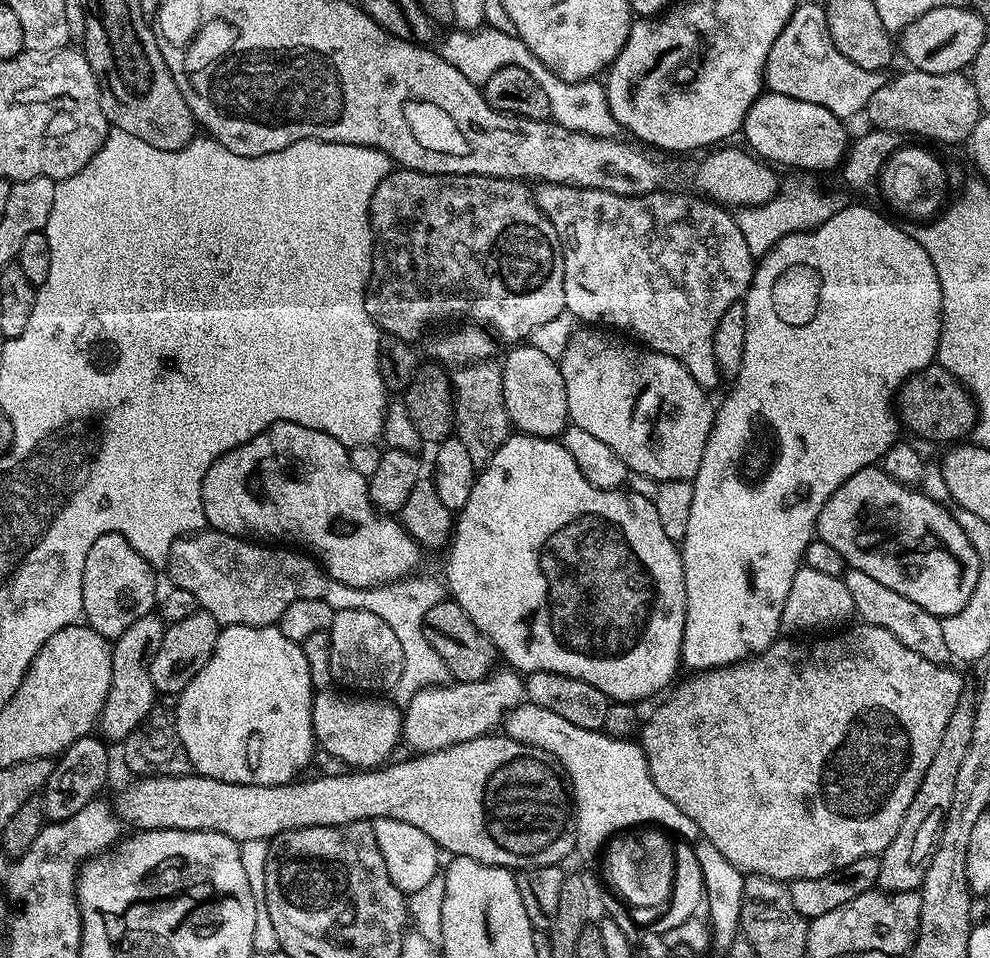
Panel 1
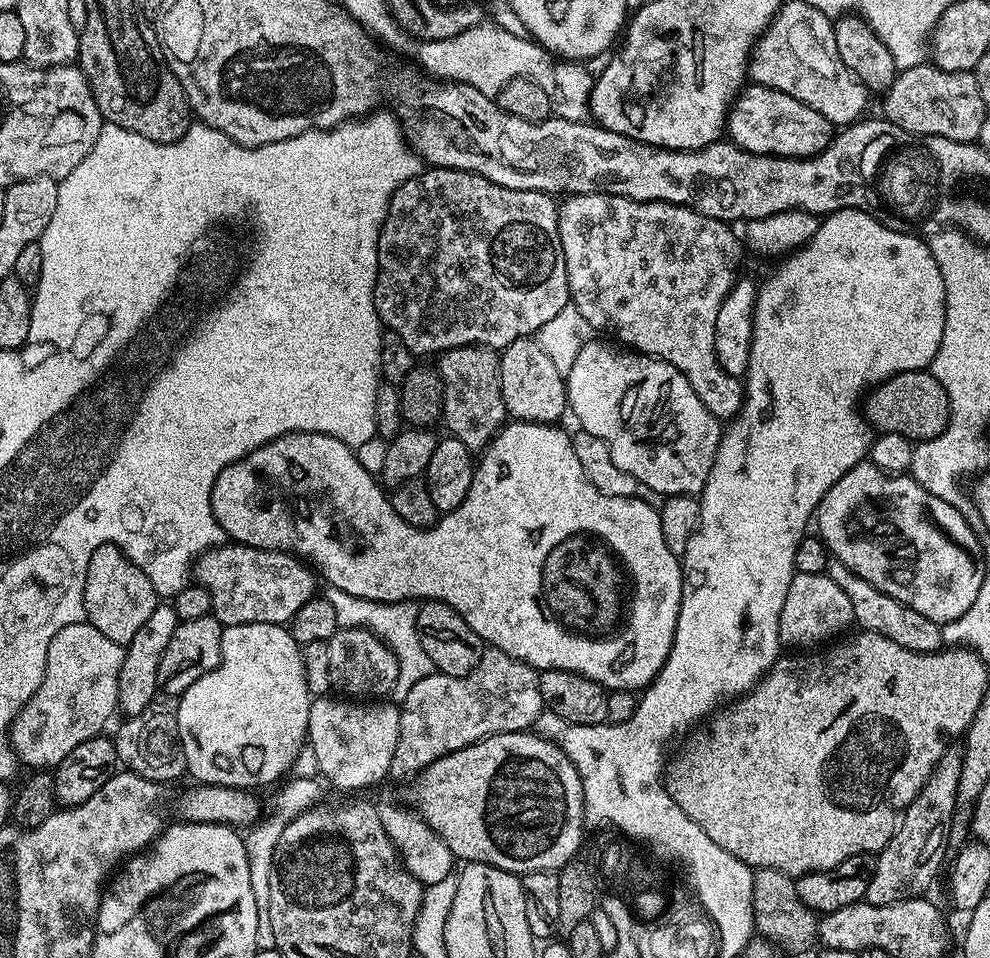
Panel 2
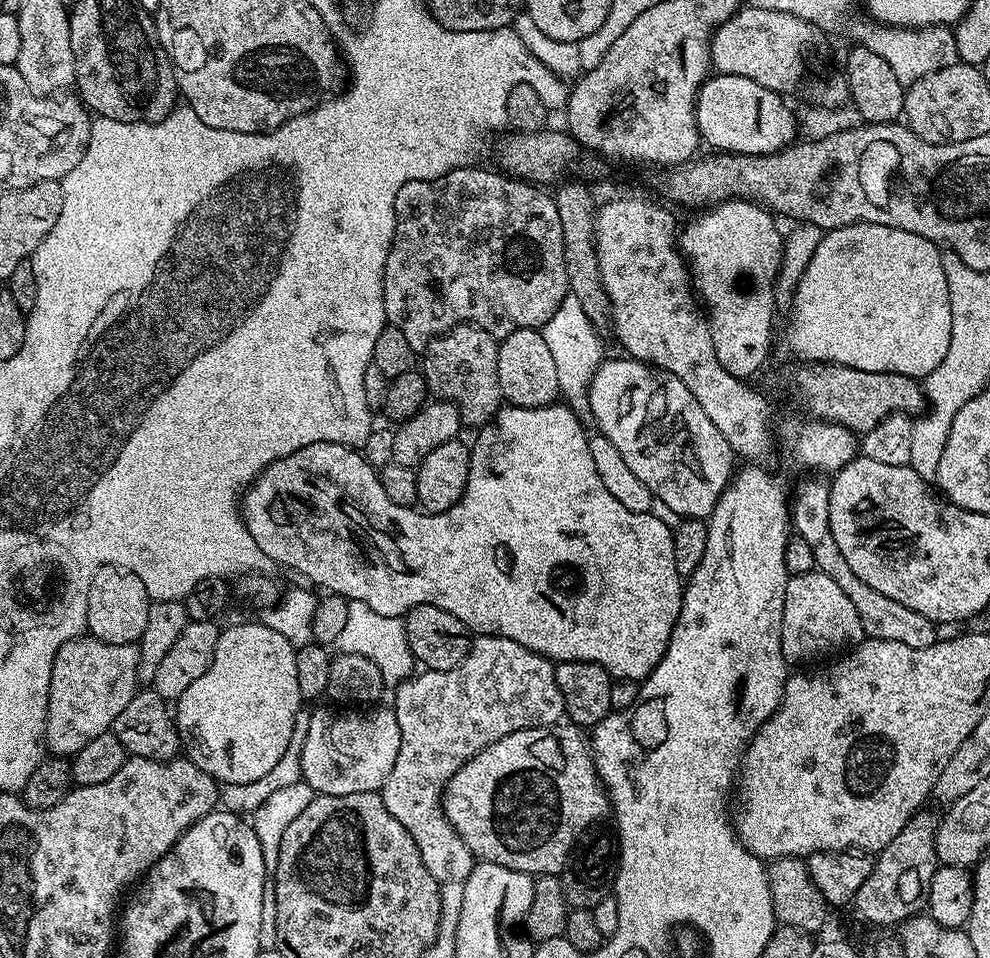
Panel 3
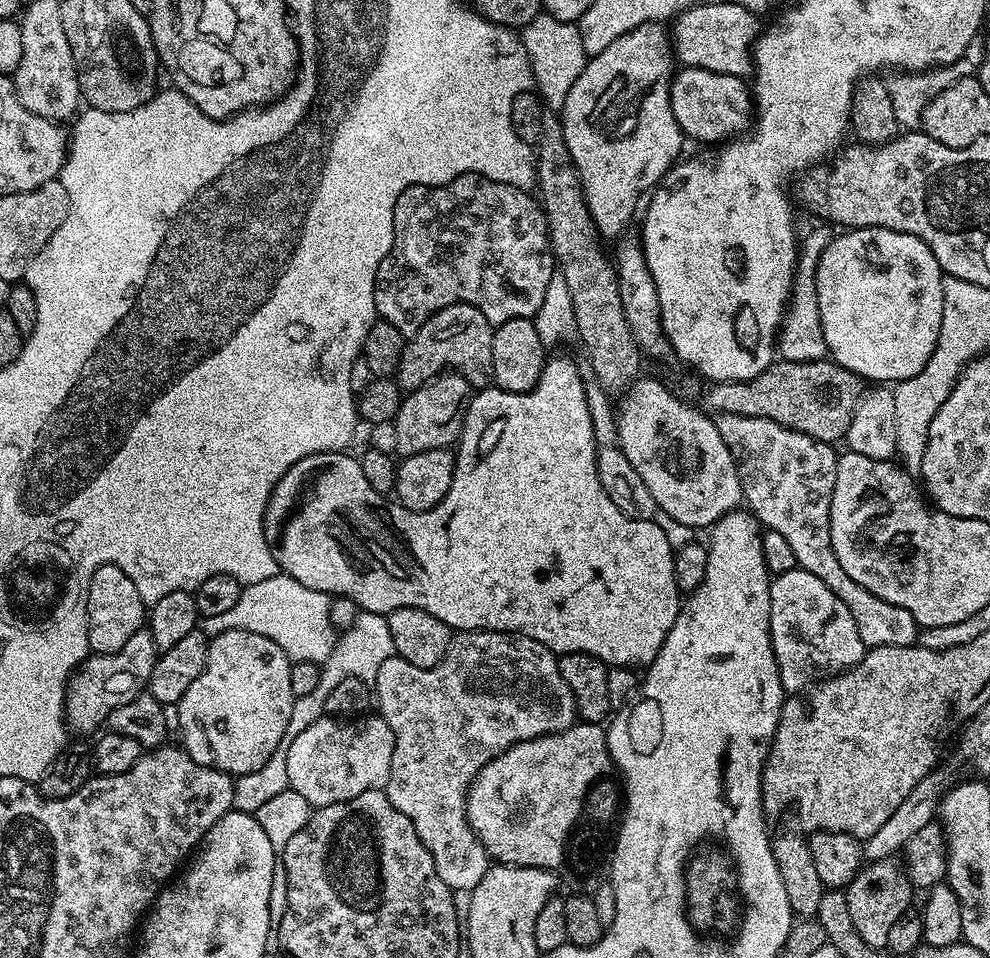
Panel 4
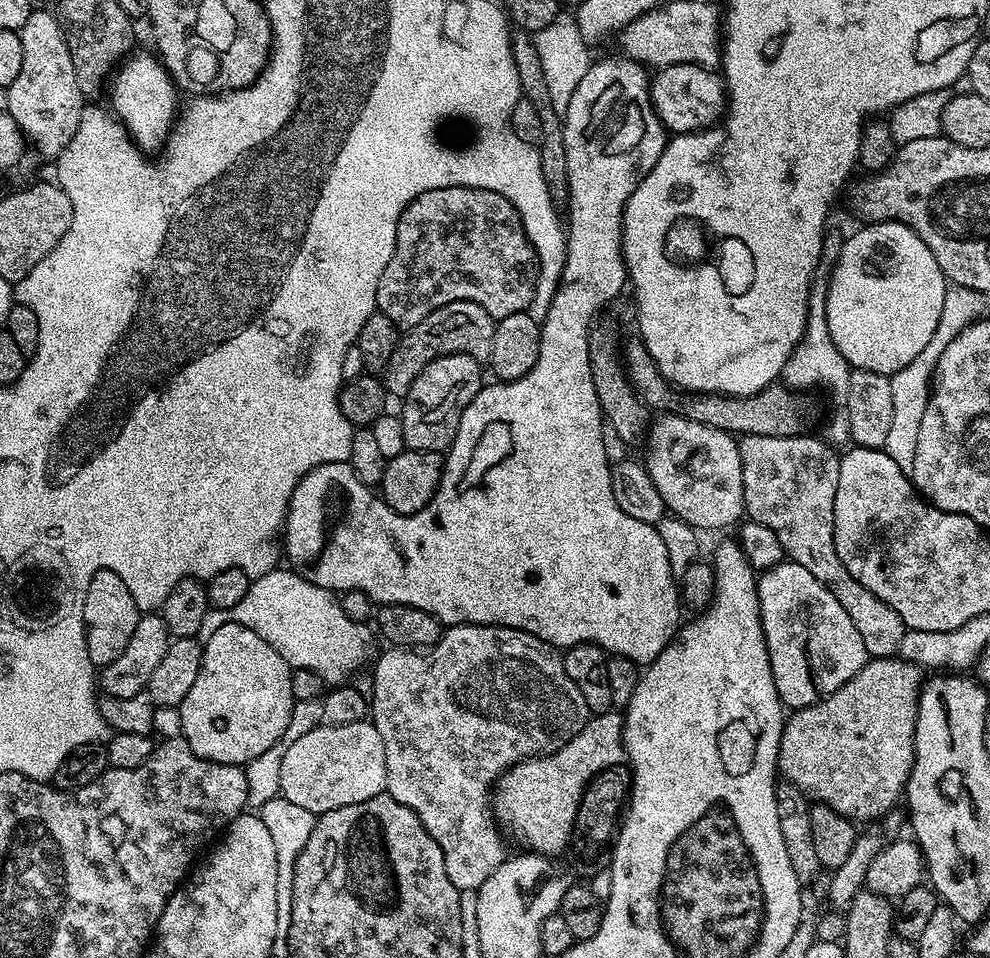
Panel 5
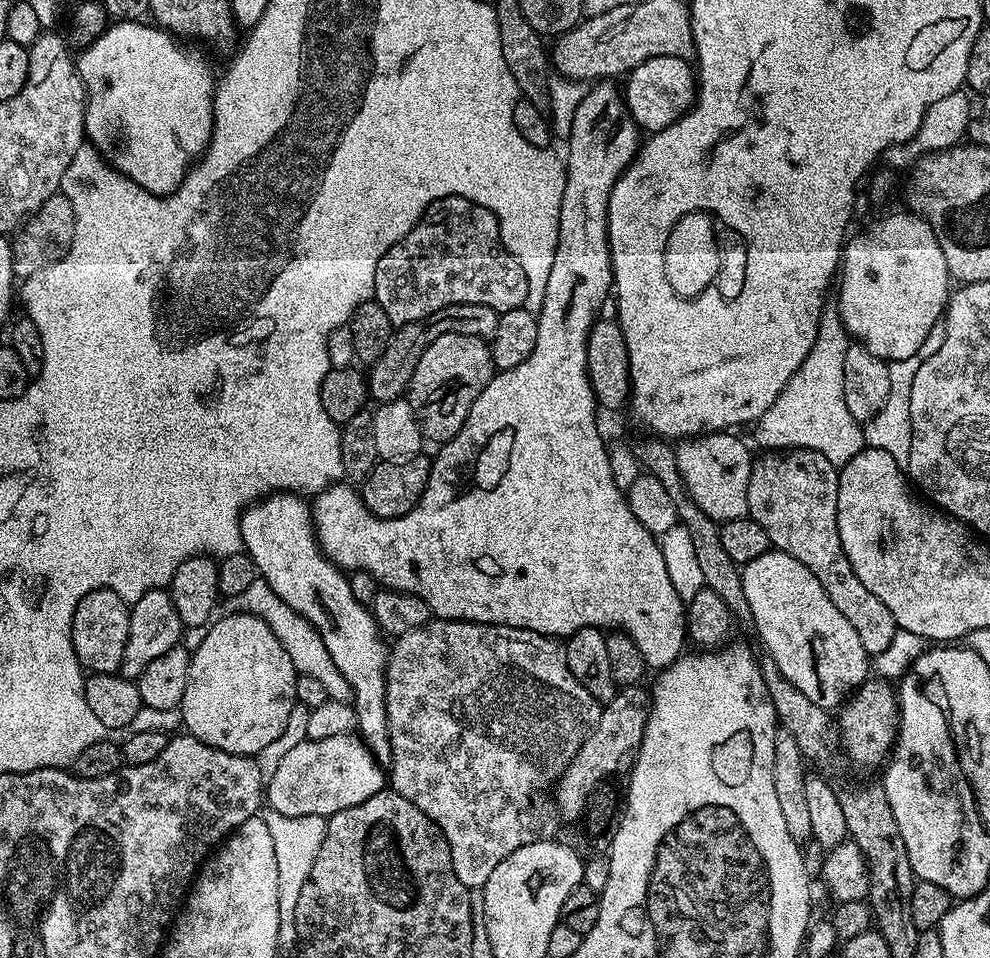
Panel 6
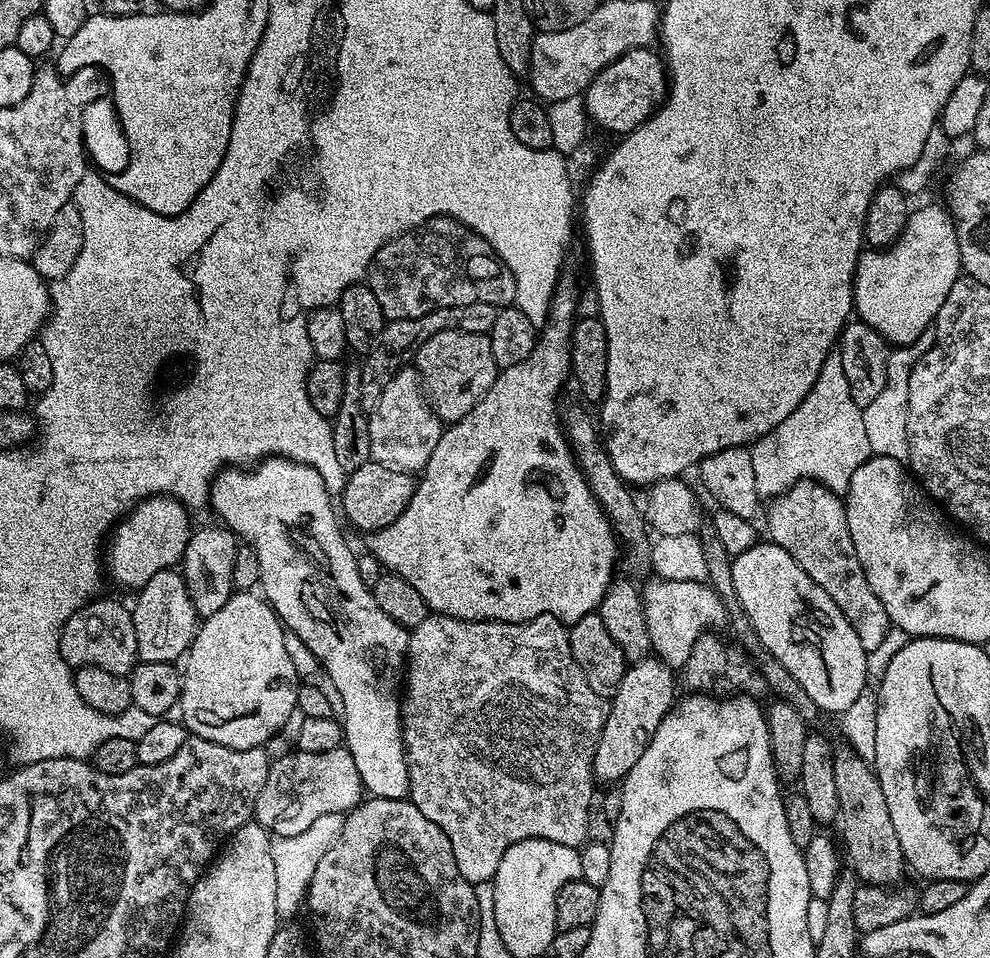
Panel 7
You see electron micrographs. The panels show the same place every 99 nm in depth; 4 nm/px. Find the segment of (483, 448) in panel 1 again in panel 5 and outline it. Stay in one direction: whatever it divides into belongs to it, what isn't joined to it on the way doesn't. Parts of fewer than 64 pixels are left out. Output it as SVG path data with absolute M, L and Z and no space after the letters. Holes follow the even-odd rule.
M459 300L450 302L438 310L434 310L418 326L407 329L400 341L394 346L394 354L390 354L390 362L384 367L382 383L389 397L402 398L412 388L414 378L422 374L422 370L434 358L446 354L466 354L481 362L487 361L490 350L494 346L494 330L496 321L482 306L474 302Z

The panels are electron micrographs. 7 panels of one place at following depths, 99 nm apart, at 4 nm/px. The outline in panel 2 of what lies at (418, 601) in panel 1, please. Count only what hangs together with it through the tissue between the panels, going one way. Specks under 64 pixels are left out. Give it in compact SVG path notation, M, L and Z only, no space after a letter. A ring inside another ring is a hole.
M332 588L330 599L334 610L338 610L338 622L342 628L368 628L376 636L380 637L396 655L396 661L400 663L399 691L410 691L422 678L433 675L434 669L430 658L426 658L426 650L422 650L422 642L418 642L418 630L416 629L417 605L412 602L399 604L383 604L377 600L367 600L346 594L342 590Z

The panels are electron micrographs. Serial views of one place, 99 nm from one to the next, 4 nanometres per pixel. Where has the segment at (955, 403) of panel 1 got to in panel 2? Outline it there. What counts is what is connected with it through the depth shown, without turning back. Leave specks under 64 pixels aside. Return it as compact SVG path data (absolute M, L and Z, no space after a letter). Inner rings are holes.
M921 370L899 372L884 383L875 385L863 401L862 415L877 433L893 432L902 434L907 440L923 442L938 438L948 429L952 407L942 382L938 382L931 371Z

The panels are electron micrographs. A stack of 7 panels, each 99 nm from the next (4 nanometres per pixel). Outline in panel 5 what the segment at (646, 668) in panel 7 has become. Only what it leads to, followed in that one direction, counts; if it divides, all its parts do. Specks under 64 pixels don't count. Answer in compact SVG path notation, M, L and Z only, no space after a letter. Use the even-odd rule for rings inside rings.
M619 711L601 712L593 715L586 726L570 742L563 744L556 752L546 752L538 756L529 756L505 770L496 781L490 793L490 811L495 823L500 826L509 824L516 831L516 840L521 849L537 856L559 857L559 852L572 843L572 831L582 802L586 786L600 772L607 768L623 765L626 760L624 750L624 718Z

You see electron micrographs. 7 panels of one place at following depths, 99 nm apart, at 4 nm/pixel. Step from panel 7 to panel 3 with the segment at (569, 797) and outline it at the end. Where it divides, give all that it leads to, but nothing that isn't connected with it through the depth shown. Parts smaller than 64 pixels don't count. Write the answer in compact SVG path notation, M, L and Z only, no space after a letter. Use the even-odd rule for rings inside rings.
M477 635L467 658L454 670L421 673L397 687L400 689L396 692L394 711L398 718L400 749L398 758L394 758L394 770L390 770L379 793L386 802L386 810L390 810L390 814L406 826L410 838L414 838L414 846L418 846L426 870L441 882L465 881L472 873L474 857L446 818L442 803L444 786L467 760L494 742L523 728L546 728L561 723L564 703L556 681L556 664L505 636Z

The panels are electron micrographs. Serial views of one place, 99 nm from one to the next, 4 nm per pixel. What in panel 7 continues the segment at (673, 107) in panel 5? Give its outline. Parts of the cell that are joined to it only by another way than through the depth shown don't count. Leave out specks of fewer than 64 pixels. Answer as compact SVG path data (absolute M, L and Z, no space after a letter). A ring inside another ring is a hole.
M651 47L632 48L592 79L590 86L582 95L584 109L588 112L589 121L593 125L601 124L612 132L627 134L642 126L642 122L649 120L656 109L664 103L669 85L666 79L666 65L661 53L652 51L656 50Z

